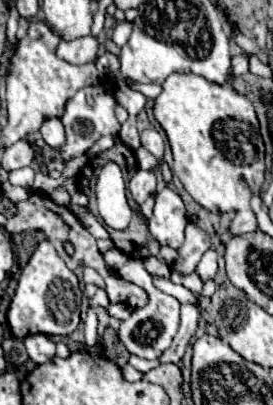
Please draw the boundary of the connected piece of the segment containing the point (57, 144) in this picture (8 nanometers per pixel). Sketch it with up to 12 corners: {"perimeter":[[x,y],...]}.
{"perimeter":[[59,118],[43,122],[39,132],[55,150],[65,144],[65,132]]}

